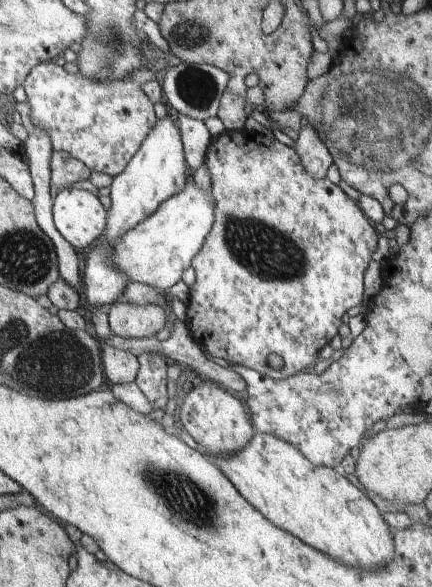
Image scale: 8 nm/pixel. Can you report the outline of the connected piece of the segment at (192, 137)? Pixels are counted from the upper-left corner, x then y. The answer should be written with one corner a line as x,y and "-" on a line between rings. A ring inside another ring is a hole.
180,114
178,125
181,129
183,141
185,142
185,156
190,172
200,169
207,160
207,153
210,149
214,136
210,135
210,129
202,120

